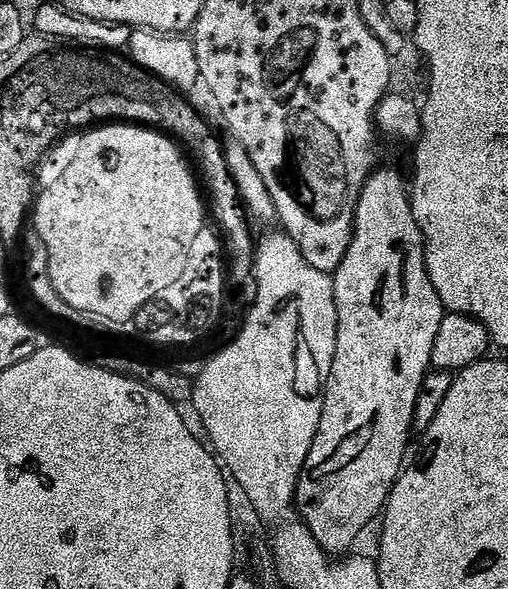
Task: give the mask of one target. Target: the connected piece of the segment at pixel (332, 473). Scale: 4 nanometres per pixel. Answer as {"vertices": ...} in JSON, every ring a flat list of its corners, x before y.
{"vertices":[[382,168,372,172,363,184,349,250,333,274,339,311,337,346,323,390,321,426,295,491,295,506,303,523,309,526,323,551,335,558,350,553,347,551,354,546,355,539,374,520,376,523,387,507,389,494,408,459,407,443,413,437,417,394,421,382,432,371,433,342,437,342,437,330,441,330,445,315,441,298,427,273,423,232,417,226,417,218,413,218,408,181,403,181,397,169]]}

